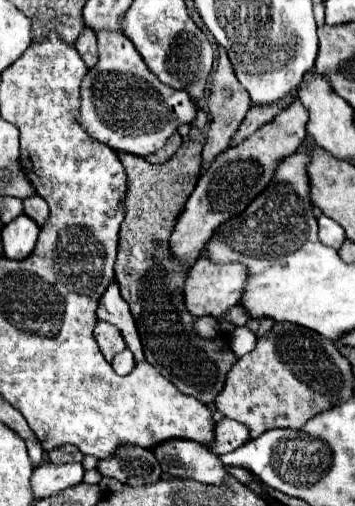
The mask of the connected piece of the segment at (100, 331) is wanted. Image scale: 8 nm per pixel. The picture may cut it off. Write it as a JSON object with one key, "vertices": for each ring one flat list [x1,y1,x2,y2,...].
{"vertices":[[97,320,97,324,95,324,95,340,97,340,107,362,111,362,117,352,123,352,127,348,119,330,115,326,103,322,103,320]]}

